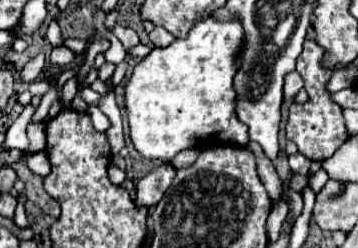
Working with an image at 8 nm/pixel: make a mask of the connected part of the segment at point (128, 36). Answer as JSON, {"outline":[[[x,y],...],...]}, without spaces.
{"outline":[[[116,23],[116,25],[114,25],[112,33],[120,39],[120,43],[122,43],[126,49],[128,49],[128,47],[134,47],[134,45],[138,45],[138,43],[140,43],[140,39],[138,39],[136,31],[134,31],[134,29],[130,29],[130,27],[124,27],[124,25],[120,25],[120,23]]]}

